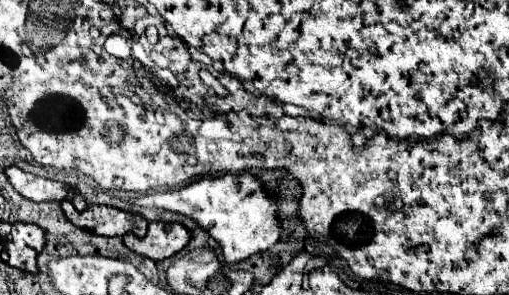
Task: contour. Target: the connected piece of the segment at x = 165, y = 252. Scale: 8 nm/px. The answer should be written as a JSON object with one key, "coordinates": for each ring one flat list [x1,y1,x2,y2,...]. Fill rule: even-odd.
{"coordinates":[[149,223,147,235,137,239,135,235,123,237,123,245,141,257,151,257,153,261,163,261,179,253,191,239,191,233,179,223]]}

